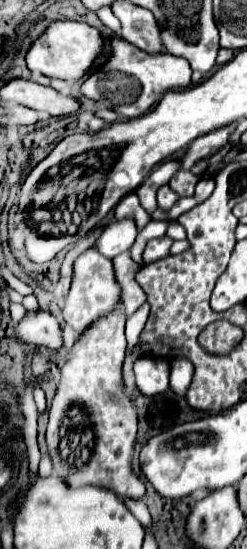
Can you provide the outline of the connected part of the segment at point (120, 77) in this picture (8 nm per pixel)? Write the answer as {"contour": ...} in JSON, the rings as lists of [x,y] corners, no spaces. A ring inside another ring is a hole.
{"contour":[[[111,38],[113,56],[81,84],[87,98],[99,102],[101,106],[115,110],[123,120],[133,120],[147,114],[165,92],[185,90],[191,86],[191,66],[185,58],[171,54],[147,54],[123,38]]]}

